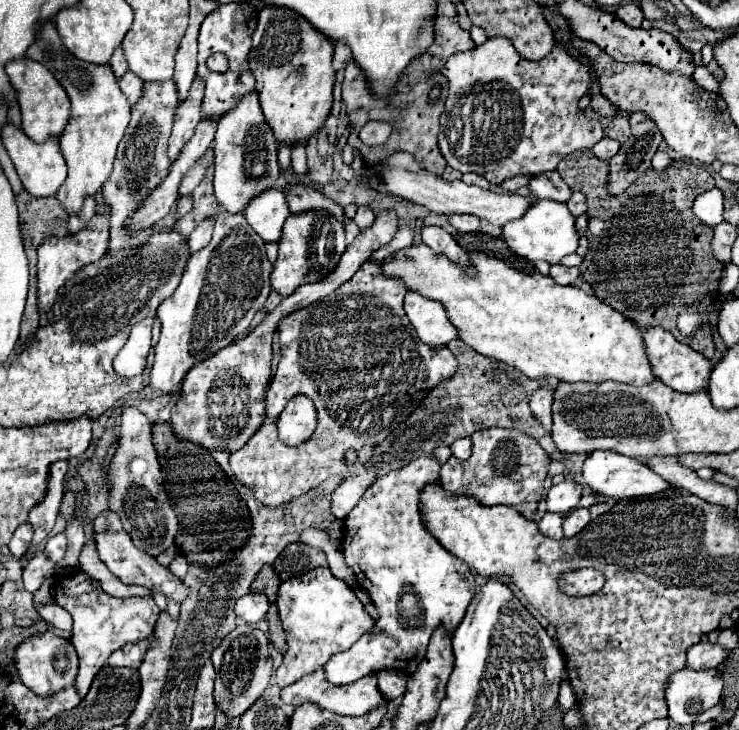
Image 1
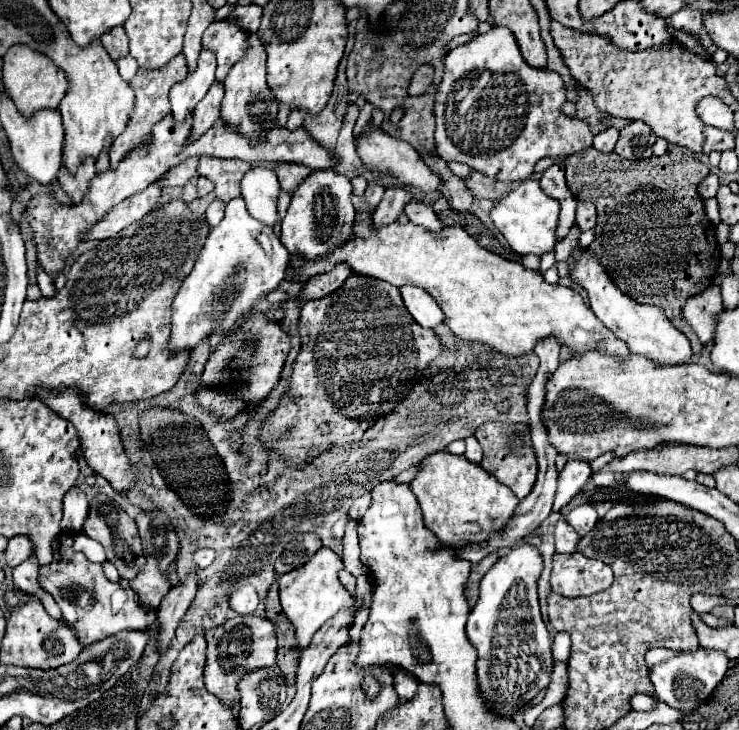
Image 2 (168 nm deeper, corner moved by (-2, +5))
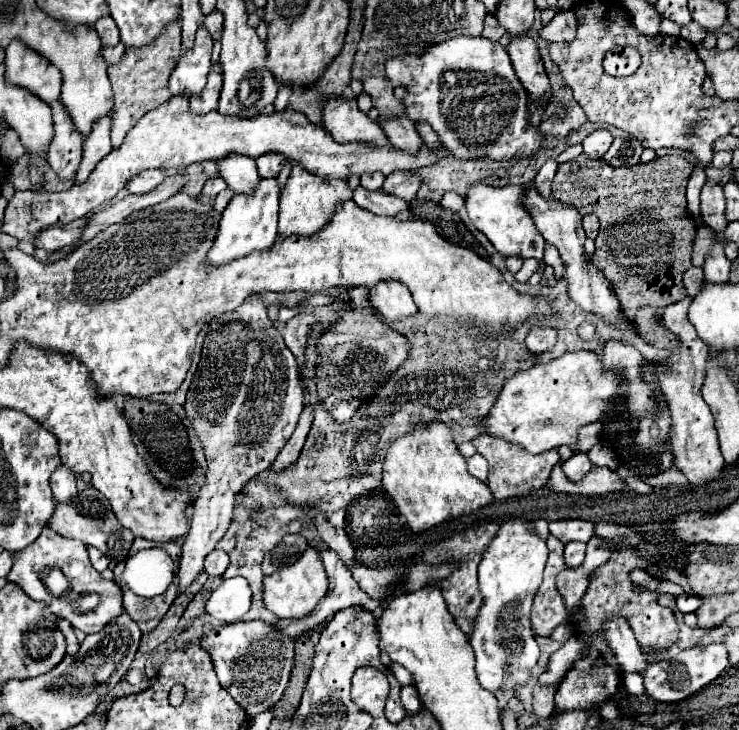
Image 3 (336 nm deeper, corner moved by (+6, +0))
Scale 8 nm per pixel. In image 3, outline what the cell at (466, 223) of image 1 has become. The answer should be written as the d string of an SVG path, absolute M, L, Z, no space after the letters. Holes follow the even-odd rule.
M402 116L398 120L388 120L384 124L380 124L386 132L386 136L390 138L390 142L400 148L406 150L408 154L418 154L422 148L422 136L416 130L414 120Z

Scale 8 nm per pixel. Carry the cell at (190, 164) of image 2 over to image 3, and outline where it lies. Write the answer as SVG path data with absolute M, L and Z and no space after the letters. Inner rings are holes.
M160 168L146 170L146 172L138 174L138 178L132 178L126 184L126 190L132 192L132 194L146 194L146 192L154 190L158 184L162 184L166 178L168 178L166 176L166 170L160 170Z

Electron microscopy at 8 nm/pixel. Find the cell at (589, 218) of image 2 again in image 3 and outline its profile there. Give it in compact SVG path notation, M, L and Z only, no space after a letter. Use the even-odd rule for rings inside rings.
M594 214L584 216L584 218L582 218L582 226L584 226L588 238L596 238L596 234L598 234L598 218L596 218Z

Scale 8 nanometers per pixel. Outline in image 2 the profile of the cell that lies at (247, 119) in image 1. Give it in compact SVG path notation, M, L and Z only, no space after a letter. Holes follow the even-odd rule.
M250 35L250 53L246 53L242 61L232 65L224 81L224 87L226 87L226 93L222 101L222 119L230 127L238 129L244 137L256 141L276 125L278 101L270 93L270 87L266 83L266 49L258 35Z

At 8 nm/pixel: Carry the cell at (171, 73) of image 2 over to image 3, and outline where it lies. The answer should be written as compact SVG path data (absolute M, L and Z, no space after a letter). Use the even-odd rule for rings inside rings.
M174 22L174 26L166 28L166 34L154 42L154 46L146 46L146 50L126 50L122 56L122 64L108 68L108 78L112 82L114 90L114 112L112 112L112 128L114 138L112 144L120 144L130 128L136 126L136 122L150 110L158 108L166 100L170 100L168 90L168 78L174 72L178 58L182 54L180 44L180 24Z

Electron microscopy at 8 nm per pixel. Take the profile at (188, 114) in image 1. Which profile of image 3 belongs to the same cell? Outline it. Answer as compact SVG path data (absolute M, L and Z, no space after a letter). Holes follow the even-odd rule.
M204 26L196 30L196 44L190 52L182 52L176 70L170 76L168 88L172 96L194 96L200 94L206 86L206 78L210 72L210 54L212 54L212 36Z

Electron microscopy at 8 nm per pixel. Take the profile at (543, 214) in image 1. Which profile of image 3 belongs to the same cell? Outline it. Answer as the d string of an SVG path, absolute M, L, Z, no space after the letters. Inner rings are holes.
M478 184L470 188L466 196L466 210L472 220L472 224L486 234L486 238L494 244L494 248L502 256L518 256L518 258L542 258L544 252L544 238L538 234L536 224L530 216L530 212L524 206L526 198L526 186L504 186L504 188L492 188L486 184Z

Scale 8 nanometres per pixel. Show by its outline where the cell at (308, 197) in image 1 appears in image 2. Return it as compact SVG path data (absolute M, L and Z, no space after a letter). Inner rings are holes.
M280 163L280 165L276 167L276 175L278 175L280 187L282 187L284 191L288 191L288 193L292 193L292 191L298 187L298 183L300 183L304 177L308 177L308 173L310 173L310 167L306 167L306 165Z

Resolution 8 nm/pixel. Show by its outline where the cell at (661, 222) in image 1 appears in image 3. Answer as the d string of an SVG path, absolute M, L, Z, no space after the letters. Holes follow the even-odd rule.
M580 154L578 158L574 160L568 160L558 166L558 172L556 172L556 178L552 182L552 188L554 188L553 197L556 200L560 200L564 206L574 206L578 212L592 212L600 218L600 230L598 230L598 238L596 238L596 252L594 252L594 264L604 272L604 276L610 280L610 284L614 286L614 292L616 296L620 298L622 302L622 308L626 312L626 318L630 318L638 330L642 332L640 336L656 346L656 348L666 348L666 350L674 350L676 346L680 346L680 338L676 334L672 334L668 328L664 328L662 320L658 318L658 308L666 308L682 298L686 298L686 288L682 284L682 272L686 272L690 266L692 266L692 246L694 246L694 238L696 238L696 224L694 220L690 222L690 216L688 216L688 208L686 208L686 184L688 184L688 178L692 174L692 162L688 162L684 156L660 156L648 164L636 164L636 166L630 166L630 168L614 168L610 164L606 164L606 160L592 160L592 158L586 158L586 154Z

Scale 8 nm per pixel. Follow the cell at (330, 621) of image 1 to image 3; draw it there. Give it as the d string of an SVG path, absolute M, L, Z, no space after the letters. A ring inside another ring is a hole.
M308 548L300 560L292 566L286 566L282 570L276 570L272 576L264 578L264 602L270 612L274 612L278 618L304 618L308 616L316 604L326 596L328 592L328 578L324 572L322 556L318 550Z

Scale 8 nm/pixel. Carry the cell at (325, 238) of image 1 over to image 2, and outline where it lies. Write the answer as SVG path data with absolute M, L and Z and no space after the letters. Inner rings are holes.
M332 169L312 171L310 177L306 177L306 181L302 181L302 185L292 193L288 213L282 221L280 239L290 253L298 253L308 261L314 261L342 245L352 235L354 215L356 209L352 205L350 179Z

